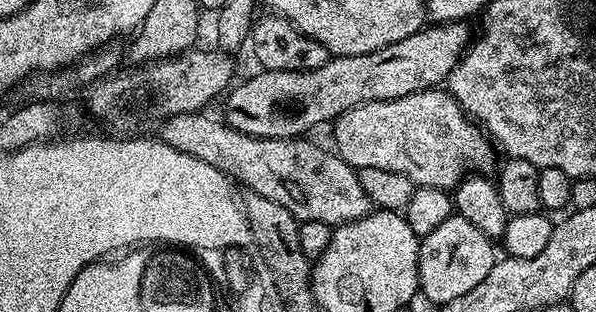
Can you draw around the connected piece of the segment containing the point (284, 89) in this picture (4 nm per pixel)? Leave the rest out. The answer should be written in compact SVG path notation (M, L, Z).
M465 21L433 23L422 28L420 33L407 35L407 39L399 39L399 43L391 43L367 55L330 56L329 61L323 63L323 67L311 71L275 71L274 69L257 71L254 77L247 78L242 85L234 84L228 90L224 98L226 101L223 120L235 131L252 137L297 139L308 134L305 133L308 129L313 129L324 121L332 123L348 109L354 109L356 105L366 101L390 101L412 93L422 93L425 89L448 82L451 71L457 66L465 50L469 48L471 32L469 33L467 26Z

